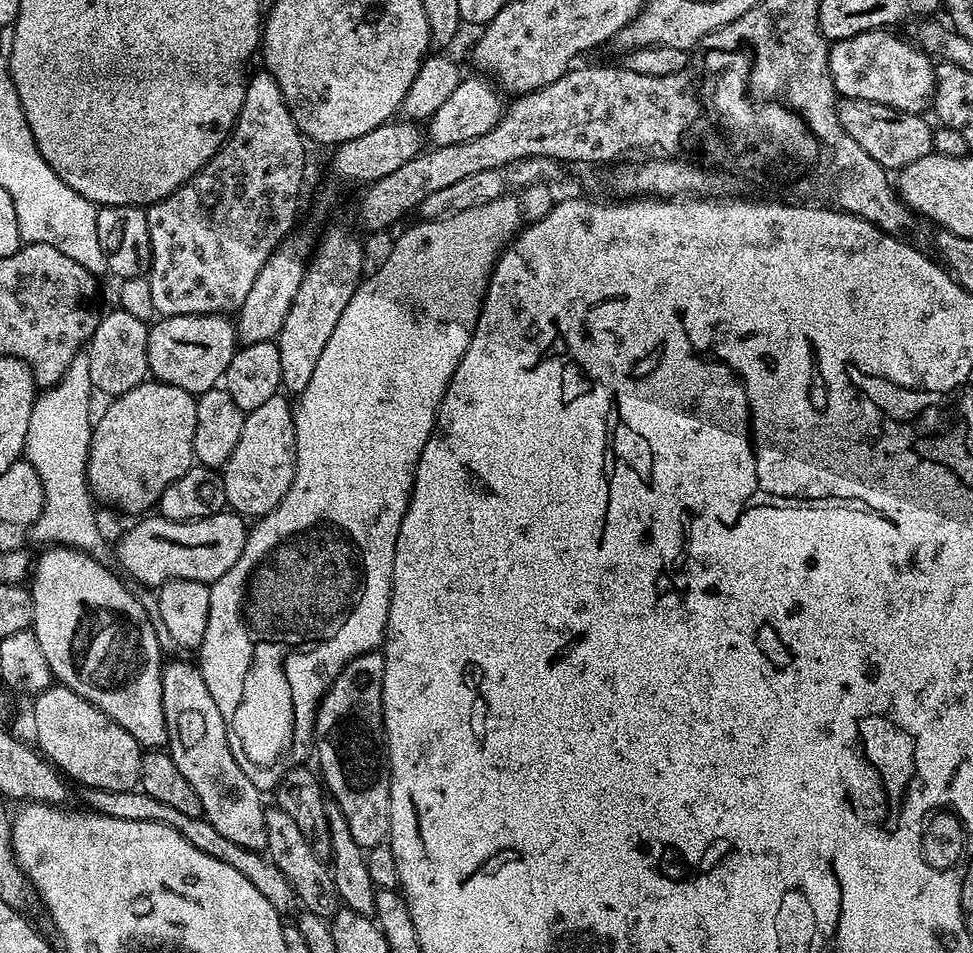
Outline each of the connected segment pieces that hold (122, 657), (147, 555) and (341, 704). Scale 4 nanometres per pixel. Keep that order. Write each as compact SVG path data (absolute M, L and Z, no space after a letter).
M48 546L43 550L45 552L38 556L34 564L34 571L30 576L30 591L32 594L32 605L34 606L31 631L35 632L38 642L42 646L42 654L46 654L46 662L50 666L53 677L70 690L74 690L74 694L86 698L86 702L98 706L98 710L102 710L102 714L106 714L114 722L118 722L118 726L122 726L122 730L129 732L140 743L141 749L163 749L168 743L168 727L166 726L166 714L164 713L164 703L162 702L162 674L164 669L162 667L162 659L160 660L161 633L158 631L153 617L152 620L148 617L147 610L136 601L135 594L107 568L109 566L107 563L96 560L88 555L87 552L80 551L79 548Z
M231 510L201 520L168 520L159 514L148 514L137 520L140 521L114 544L114 560L116 556L117 562L138 583L153 586L168 580L193 580L211 586L242 558L249 529L245 517Z
M377 650L354 658L340 671L338 678L328 687L316 710L314 725L314 756L320 759L319 775L327 795L346 814L350 824L350 838L365 850L385 843L390 830L390 770L388 750L382 739L384 711L382 710L382 678L384 654Z

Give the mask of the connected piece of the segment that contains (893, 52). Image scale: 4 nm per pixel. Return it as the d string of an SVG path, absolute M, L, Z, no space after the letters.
M875 28L835 41L828 49L830 78L841 97L878 102L903 112L923 113L923 108L931 105L932 91L936 89L933 61L911 39L903 40L894 33L892 30Z

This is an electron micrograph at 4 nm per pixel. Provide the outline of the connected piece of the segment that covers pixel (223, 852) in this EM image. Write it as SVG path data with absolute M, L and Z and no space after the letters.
M84 788L82 794L84 794L85 802L88 803L85 805L91 811L99 812L101 816L122 818L122 822L158 822L178 830L182 834L182 838L186 838L186 842L190 842L190 846L198 846L198 850L202 850L202 854L210 854L210 858L218 858L218 862L226 862L226 866L234 866L234 870L238 870L238 874L242 874L242 878L246 878L246 882L251 882L259 890L262 898L271 902L276 912L287 914L287 912L295 913L297 911L296 894L290 886L290 882L286 880L286 874L282 874L282 870L278 870L278 866L274 866L274 862L269 860L264 852L246 850L246 846L237 846L234 842L229 842L221 832L214 830L214 826L210 826L210 822L203 816L181 814L179 810L165 806L164 803L158 802L158 798L150 798L150 794L136 788L130 790Z

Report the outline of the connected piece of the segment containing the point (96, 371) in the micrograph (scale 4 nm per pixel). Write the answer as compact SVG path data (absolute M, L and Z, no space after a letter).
M113 307L113 312L108 312L99 317L94 334L86 345L86 355L90 362L90 382L97 393L105 392L108 398L115 398L126 394L126 390L134 390L134 386L143 384L149 379L148 370L148 329L149 325L142 318L134 318L123 308Z

